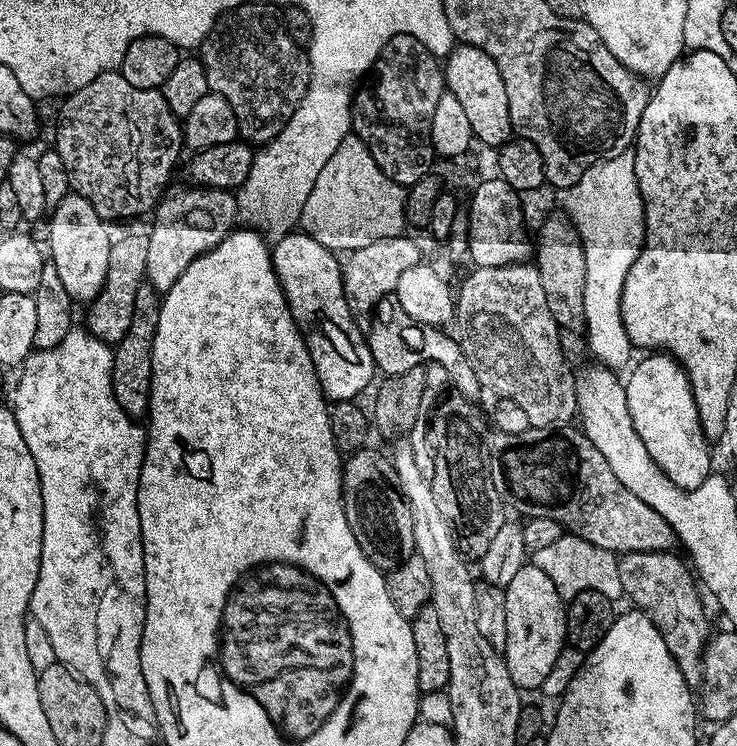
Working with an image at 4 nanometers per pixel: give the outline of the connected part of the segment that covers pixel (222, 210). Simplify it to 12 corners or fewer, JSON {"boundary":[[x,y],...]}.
{"boundary":[[165,195],[147,233],[146,283],[163,294],[233,231],[236,198]]}

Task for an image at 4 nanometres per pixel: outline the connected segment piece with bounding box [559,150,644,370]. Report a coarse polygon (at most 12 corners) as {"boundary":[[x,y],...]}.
{"boundary":[[634,151],[559,196],[586,258],[583,335],[620,370],[634,353],[622,286],[644,247]]}

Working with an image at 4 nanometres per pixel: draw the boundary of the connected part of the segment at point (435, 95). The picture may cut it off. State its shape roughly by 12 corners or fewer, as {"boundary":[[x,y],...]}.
{"boundary":[[391,36],[355,93],[352,132],[382,174],[433,171],[444,69]]}

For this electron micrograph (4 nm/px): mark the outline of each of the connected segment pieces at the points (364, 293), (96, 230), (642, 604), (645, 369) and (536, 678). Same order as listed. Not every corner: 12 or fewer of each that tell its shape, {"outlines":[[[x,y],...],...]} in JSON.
{"outlines":[[[408,234],[343,257],[350,314],[366,334],[378,302],[421,263]],[[75,194],[51,209],[50,263],[90,302],[110,266],[109,225]],[[673,551],[617,559],[688,687],[710,639],[701,585]],[[637,359],[624,386],[634,430],[679,488],[713,471],[684,367]],[[534,562],[504,589],[504,665],[539,690],[566,646],[566,601]]]}

